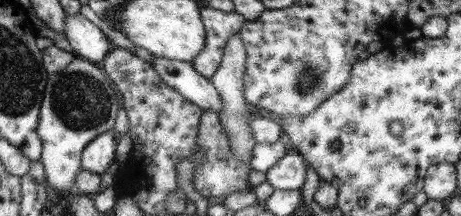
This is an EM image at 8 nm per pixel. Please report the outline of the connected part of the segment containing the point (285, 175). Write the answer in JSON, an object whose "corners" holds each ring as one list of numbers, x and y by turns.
{"corners":[[286,151,266,173,266,183,274,190,300,190,304,183,305,167,303,159,297,151]]}

